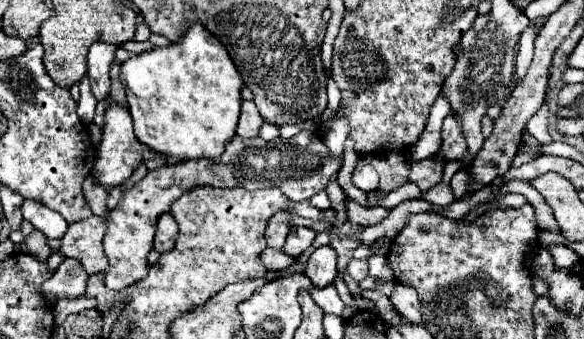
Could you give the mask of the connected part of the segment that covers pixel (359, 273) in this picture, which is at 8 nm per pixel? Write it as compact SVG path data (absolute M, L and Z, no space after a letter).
M352 259L350 265L348 265L348 273L350 273L356 281L364 279L364 277L368 275L368 261L366 261L366 259Z

